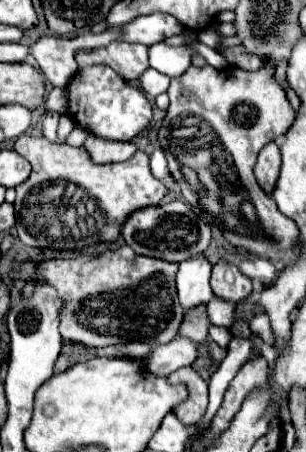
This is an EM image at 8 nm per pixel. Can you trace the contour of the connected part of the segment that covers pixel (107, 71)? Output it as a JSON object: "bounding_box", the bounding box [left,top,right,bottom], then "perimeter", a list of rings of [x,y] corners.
{"bounding_box":[65,64,153,142],"perimeter":[[[95,64],[79,68],[71,76],[65,90],[67,90],[67,114],[73,118],[77,126],[99,138],[131,142],[153,120],[153,106],[149,104],[141,88],[135,88],[129,82],[125,82],[109,66]]]}

